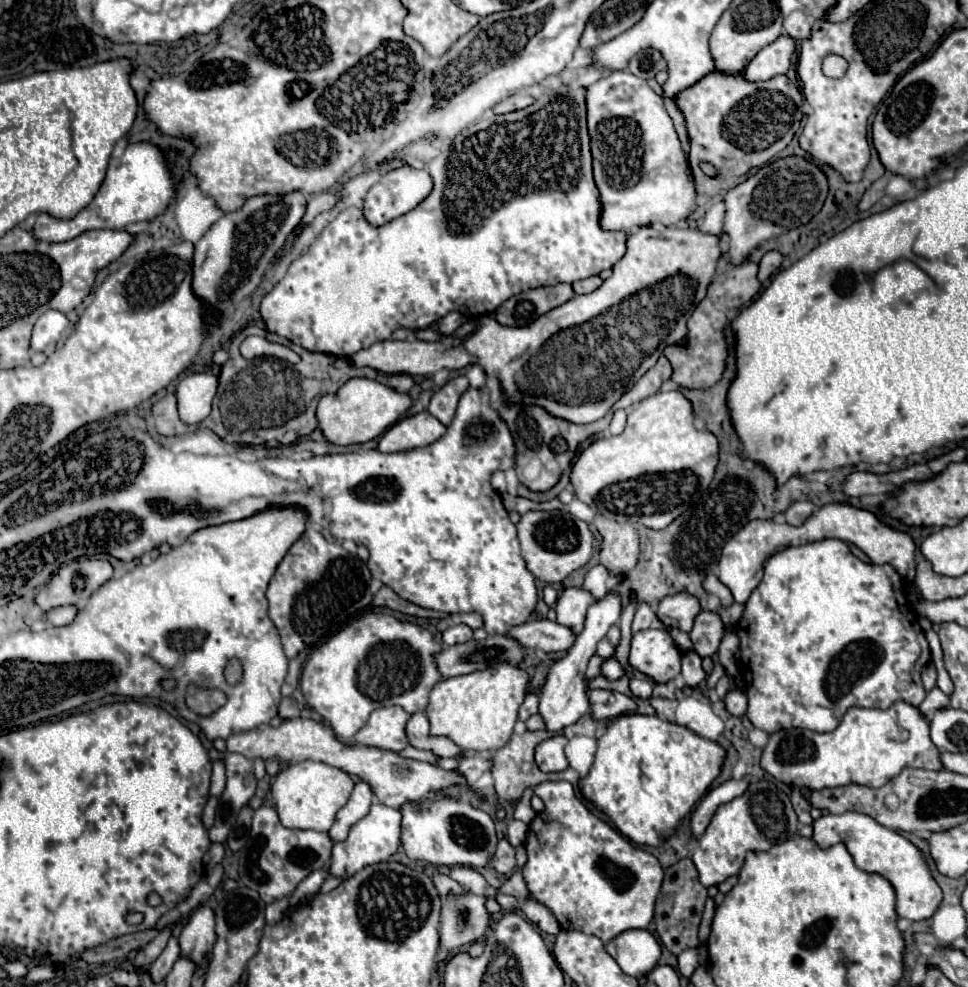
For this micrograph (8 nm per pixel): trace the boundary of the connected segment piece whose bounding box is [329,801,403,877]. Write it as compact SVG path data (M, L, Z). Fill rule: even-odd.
M379 801L373 803L367 817L363 817L361 821L357 821L351 827L347 841L333 847L333 855L329 859L331 875L333 877L351 877L365 865L387 861L401 845L401 819L403 819L403 815L397 809L387 807Z

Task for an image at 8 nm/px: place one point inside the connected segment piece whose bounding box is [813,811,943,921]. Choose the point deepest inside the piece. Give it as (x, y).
(876, 849)

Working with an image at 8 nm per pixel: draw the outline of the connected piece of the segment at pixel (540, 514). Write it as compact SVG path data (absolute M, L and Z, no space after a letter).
M529 511L517 523L521 555L527 569L545 583L559 583L575 569L583 567L593 555L595 535L589 525L567 511Z

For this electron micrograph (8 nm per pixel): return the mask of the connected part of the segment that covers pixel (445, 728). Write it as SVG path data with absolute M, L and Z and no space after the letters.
M495 665L495 669L485 669L483 673L475 671L439 681L429 695L429 705L425 709L425 715L431 723L429 735L449 737L463 751L501 749L513 733L517 709L527 693L527 683L527 673L513 665Z

